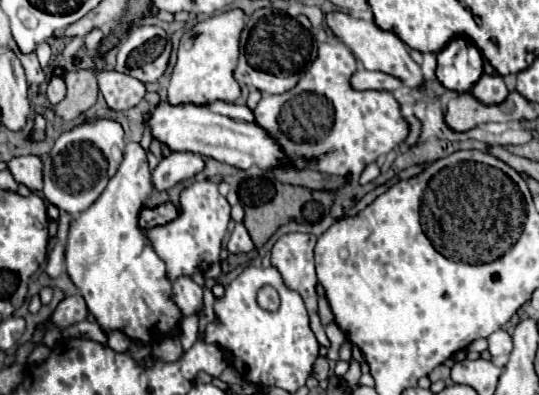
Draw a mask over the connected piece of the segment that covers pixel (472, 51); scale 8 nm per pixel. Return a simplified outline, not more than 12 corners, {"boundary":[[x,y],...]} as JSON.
{"boundary":[[467,37],[437,53],[437,79],[469,91],[483,75],[483,57]]}

